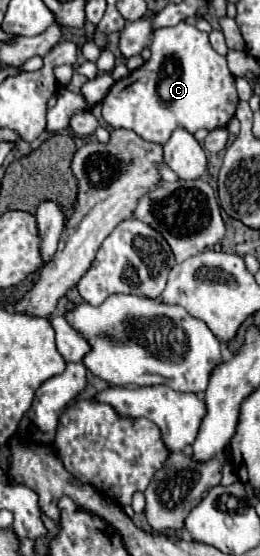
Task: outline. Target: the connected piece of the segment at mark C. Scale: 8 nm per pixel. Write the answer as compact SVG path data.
M177 24L171 28L159 28L153 32L153 44L151 44L151 58L137 70L131 72L131 78L123 78L115 82L109 90L109 94L103 100L103 118L113 128L125 128L133 130L147 142L165 144L167 138L171 138L175 128L185 128L187 132L197 130L217 130L227 128L227 124L233 120L239 96L235 88L235 78L227 68L225 56L217 54L211 44L207 32L197 30L189 24Z

